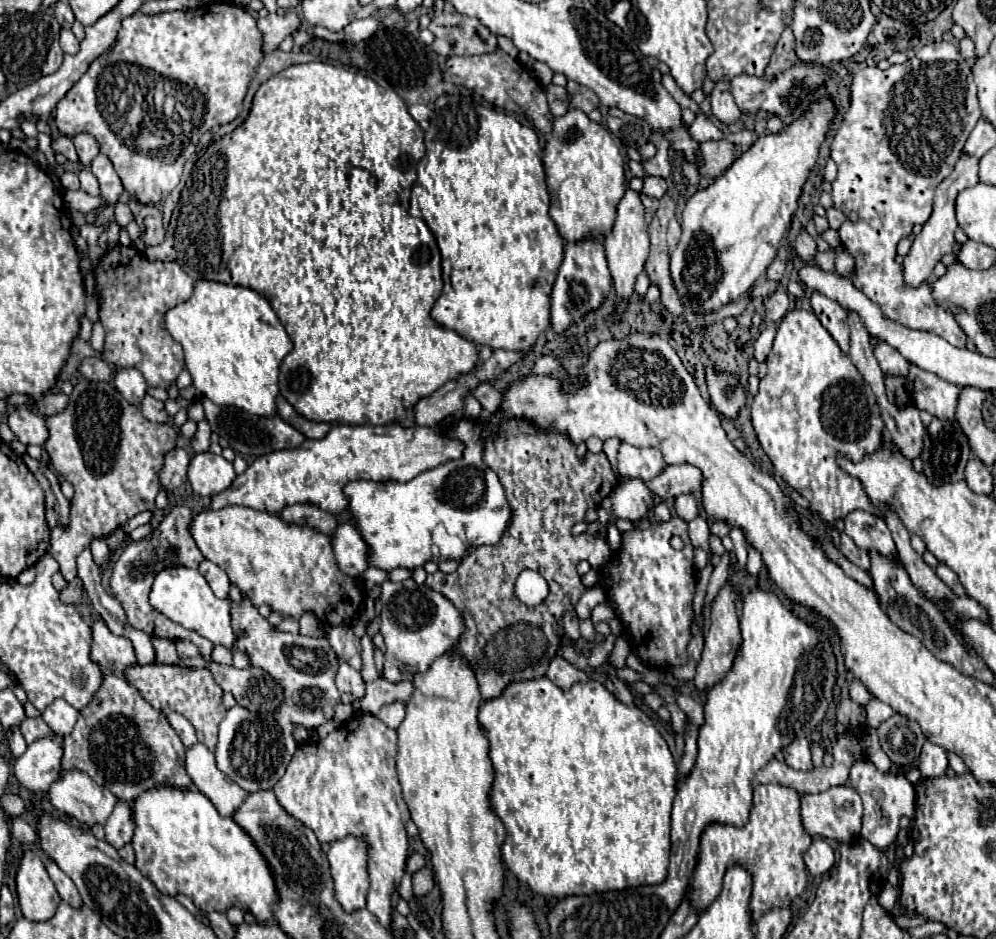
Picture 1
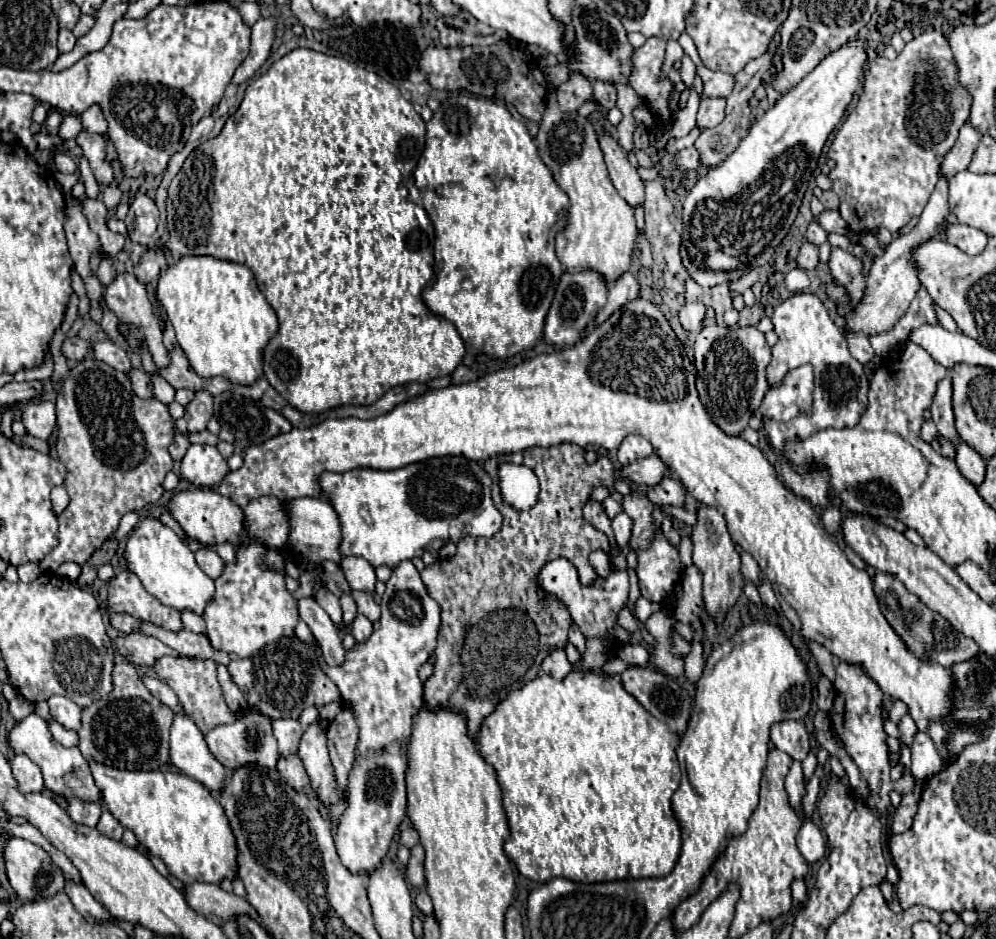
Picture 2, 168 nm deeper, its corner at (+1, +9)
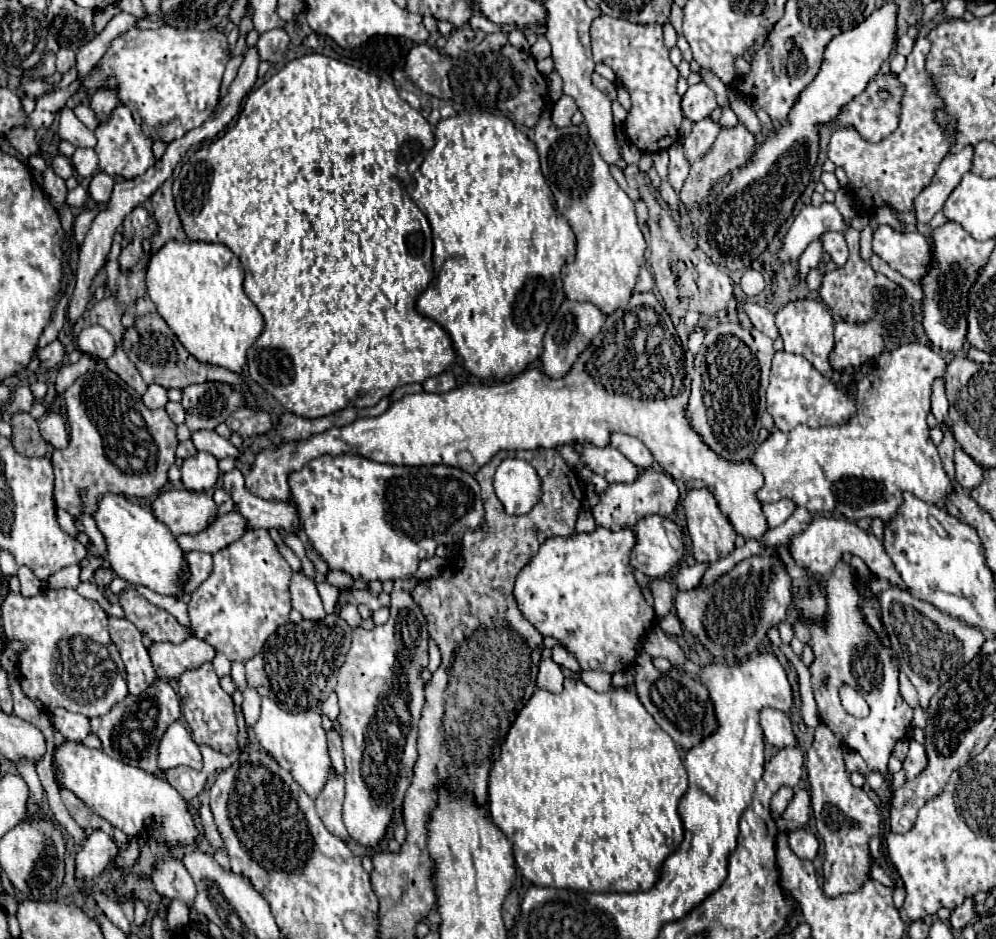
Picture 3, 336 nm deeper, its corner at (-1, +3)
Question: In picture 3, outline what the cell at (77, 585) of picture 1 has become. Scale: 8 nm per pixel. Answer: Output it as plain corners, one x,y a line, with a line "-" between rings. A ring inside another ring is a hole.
103,565
103,567
99,567
99,569
95,571
95,583
99,585
99,589
107,587
111,581
113,581
113,571
111,571
107,565

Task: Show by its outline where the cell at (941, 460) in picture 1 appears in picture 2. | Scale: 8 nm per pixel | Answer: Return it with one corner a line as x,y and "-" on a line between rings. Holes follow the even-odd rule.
937,435
937,437
931,441
931,447
933,447
939,455
943,455
943,457
947,457
947,459
955,459
955,443
951,443
949,439
943,439
941,435

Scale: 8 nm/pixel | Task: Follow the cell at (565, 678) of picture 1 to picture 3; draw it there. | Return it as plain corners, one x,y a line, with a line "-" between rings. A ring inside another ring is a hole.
545,659
539,665
539,675
537,675
537,687
551,691
551,693
561,693
563,689
563,671
553,659

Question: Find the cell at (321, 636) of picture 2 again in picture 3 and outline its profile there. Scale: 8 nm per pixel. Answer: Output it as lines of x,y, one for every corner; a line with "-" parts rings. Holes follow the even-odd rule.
293,571
289,591
291,591
291,607
297,609
303,615
303,619
317,621
317,619
325,617
317,587
313,581
309,581
305,577
303,571

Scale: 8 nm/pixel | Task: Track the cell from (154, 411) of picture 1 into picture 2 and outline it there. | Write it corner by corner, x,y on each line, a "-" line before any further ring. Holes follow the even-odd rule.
133,369
129,373
129,379
133,383
133,391
141,397
141,399
153,399
153,381
149,375
145,375
145,371
141,369

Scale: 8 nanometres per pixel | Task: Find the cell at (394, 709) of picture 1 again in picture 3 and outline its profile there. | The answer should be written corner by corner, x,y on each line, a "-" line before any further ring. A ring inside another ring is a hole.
395,587
391,593
391,615
389,621
377,625
373,631
355,629
353,643
347,653
347,659
339,671
337,697
339,697
339,717
333,721
335,731
343,737
343,755
345,755
345,803
343,803
343,821
349,831
349,837
363,845
375,847
397,809
401,809
403,795
413,779
413,763
417,761
417,723
423,709
423,681
421,671
429,663
427,655
427,623
419,607
407,591

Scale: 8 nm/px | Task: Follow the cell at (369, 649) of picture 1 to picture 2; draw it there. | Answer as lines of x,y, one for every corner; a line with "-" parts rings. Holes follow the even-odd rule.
357,613
355,621
353,621
353,629
351,629
355,641
365,643
371,637
371,631
373,631
373,623
363,613

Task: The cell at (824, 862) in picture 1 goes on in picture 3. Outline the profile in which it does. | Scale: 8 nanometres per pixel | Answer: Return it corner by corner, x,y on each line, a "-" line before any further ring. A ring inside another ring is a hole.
799,829
799,831
795,831
795,833
789,835
789,847
793,849
793,853
797,857
813,861
815,855
817,855
819,843
817,843
817,839
815,839
813,833
809,833
807,829

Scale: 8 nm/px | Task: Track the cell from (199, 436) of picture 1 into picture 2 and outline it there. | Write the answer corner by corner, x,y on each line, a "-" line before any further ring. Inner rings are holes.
197,391
195,399
185,407
185,419
189,433
199,433
207,427
213,415
213,397
207,391

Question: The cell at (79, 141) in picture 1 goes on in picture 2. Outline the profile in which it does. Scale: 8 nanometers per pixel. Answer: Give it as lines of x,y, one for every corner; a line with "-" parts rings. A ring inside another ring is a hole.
97,105
89,107
83,115
81,115
81,123
83,123
83,129
87,133
99,133
103,135
107,131
107,121
105,117
101,115
101,109

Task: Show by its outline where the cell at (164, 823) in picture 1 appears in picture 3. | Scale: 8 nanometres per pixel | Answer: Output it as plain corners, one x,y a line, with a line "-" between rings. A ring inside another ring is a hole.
65,739
55,747
53,773
59,775
63,787
73,791
93,813
129,837
139,837
147,827
153,827
151,839
163,839
167,845
191,843
197,837
187,801
163,777
159,779
143,769
125,765
101,749
89,749
83,743

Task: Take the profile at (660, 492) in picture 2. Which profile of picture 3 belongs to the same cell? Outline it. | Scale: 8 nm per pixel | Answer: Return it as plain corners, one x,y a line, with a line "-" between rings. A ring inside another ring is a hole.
645,469
639,473
637,481
633,481
633,483
611,483
605,489
605,493
599,495
599,503
591,509
591,515
597,525
617,531
621,527
635,525
641,517
647,517
653,513
667,517
675,509
677,501
679,501
679,489
677,489
673,477
665,475
663,471

